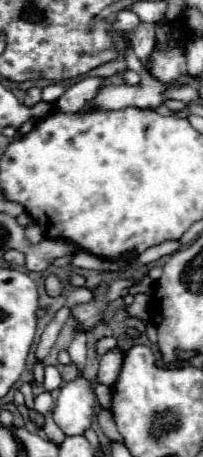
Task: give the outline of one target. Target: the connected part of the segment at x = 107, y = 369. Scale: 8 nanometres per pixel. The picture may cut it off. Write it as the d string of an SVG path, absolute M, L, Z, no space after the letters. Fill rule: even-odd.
M109 350L109 352L101 358L97 380L103 382L103 384L107 384L107 386L113 386L115 380L117 380L117 374L119 374L119 370L121 370L121 364L123 364L123 352Z

